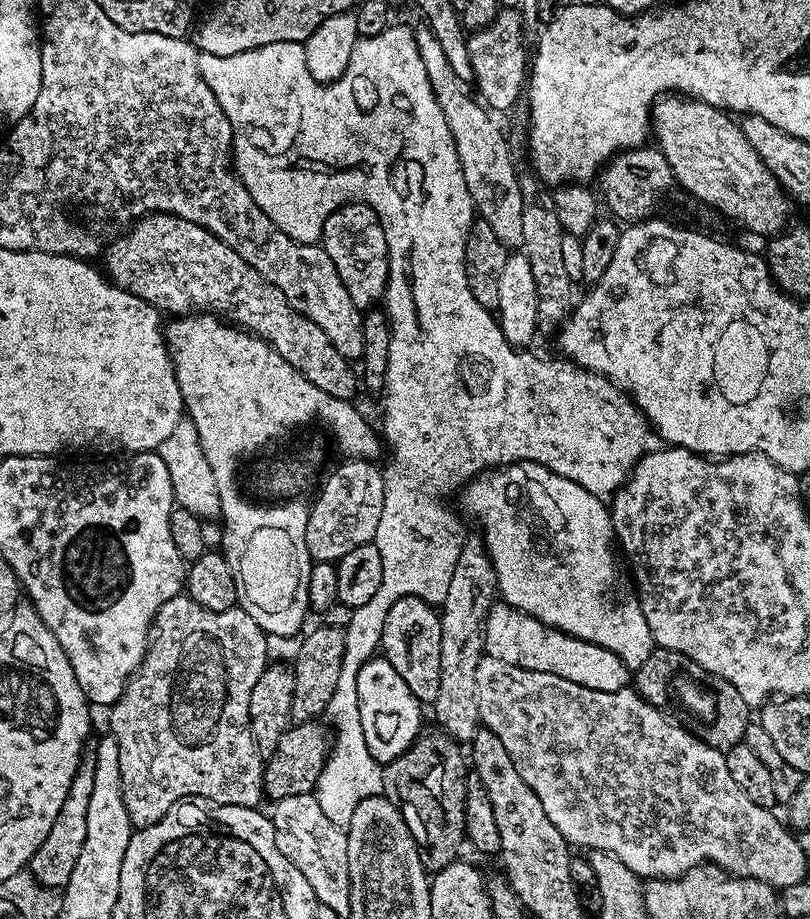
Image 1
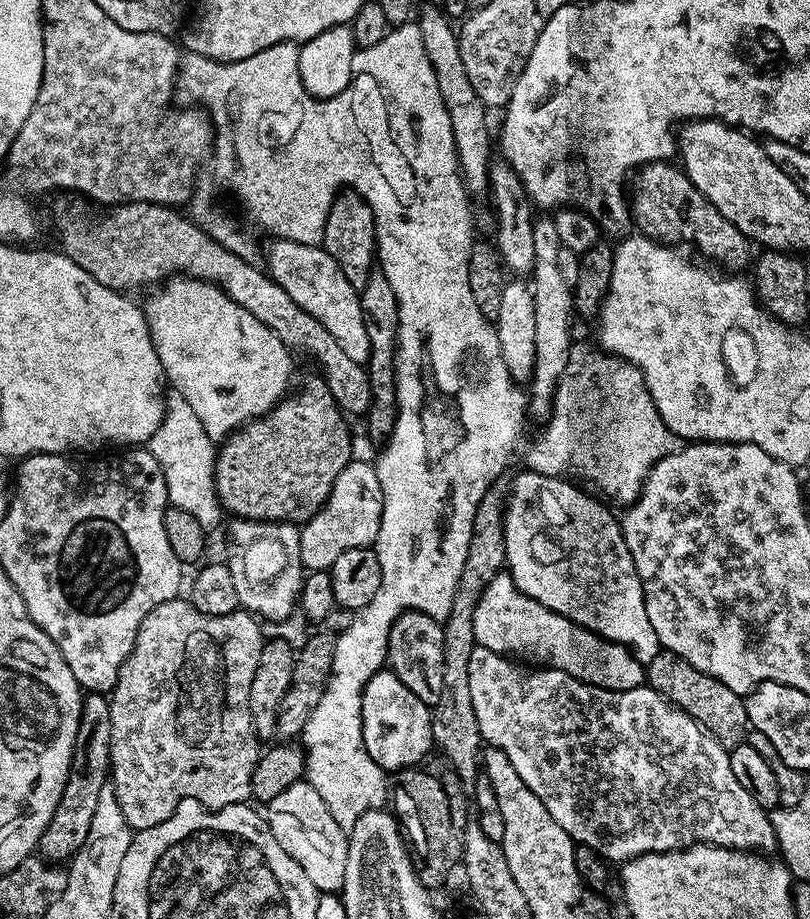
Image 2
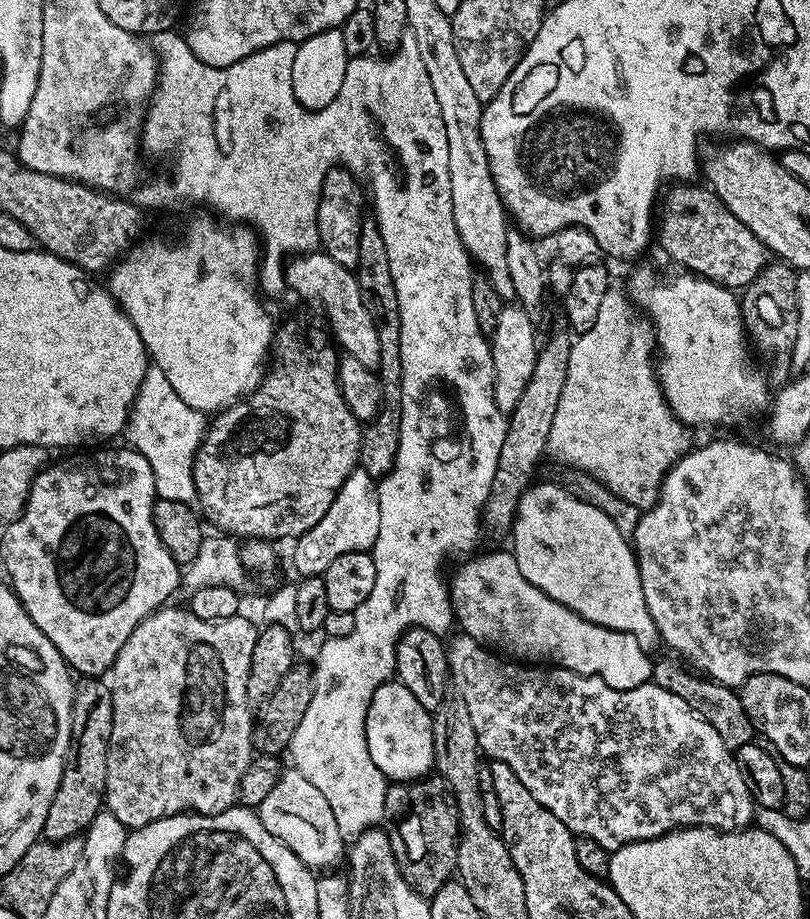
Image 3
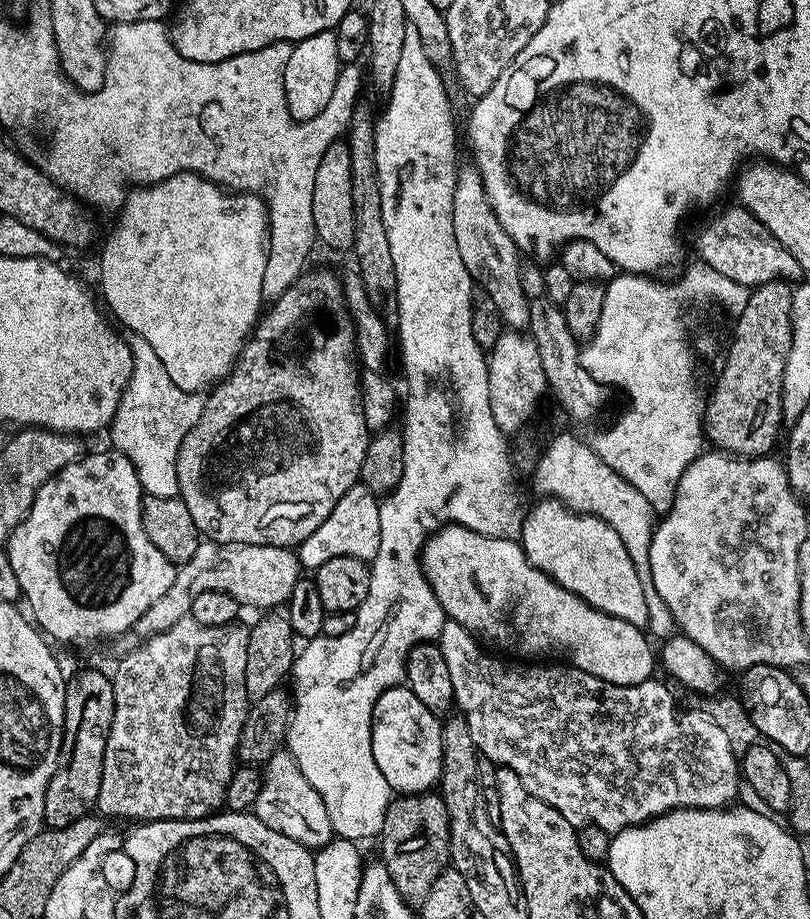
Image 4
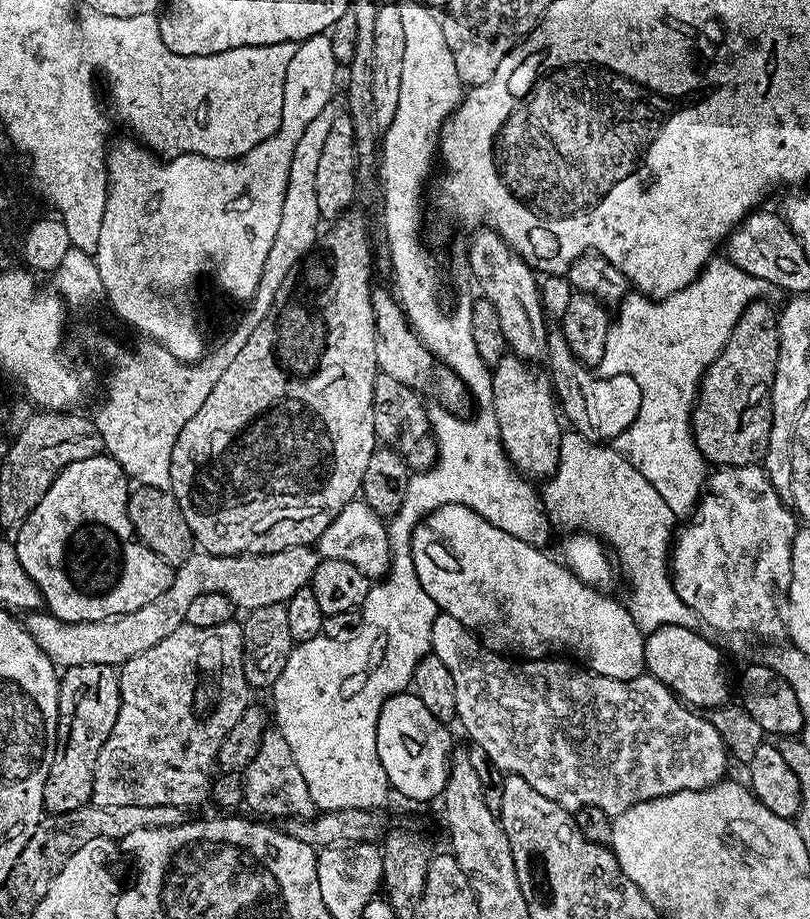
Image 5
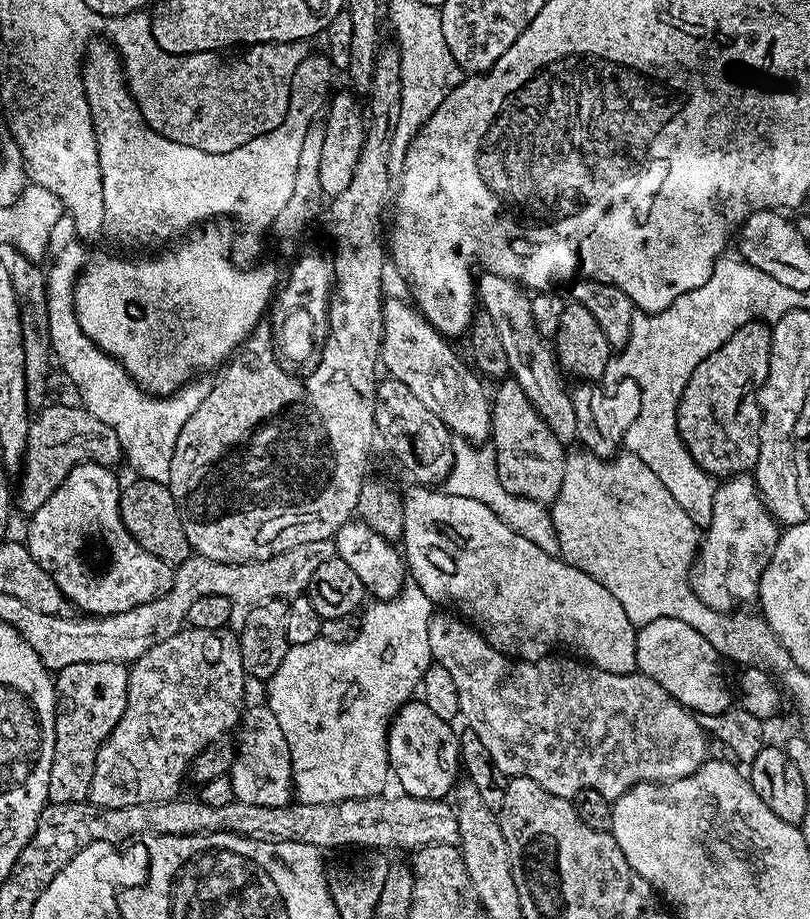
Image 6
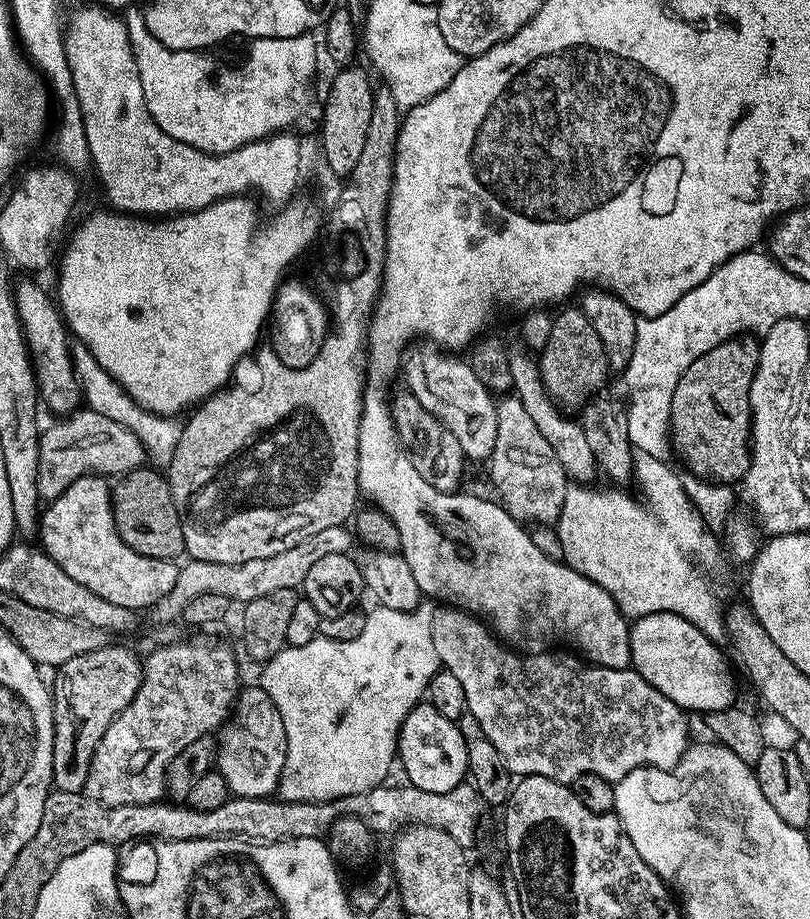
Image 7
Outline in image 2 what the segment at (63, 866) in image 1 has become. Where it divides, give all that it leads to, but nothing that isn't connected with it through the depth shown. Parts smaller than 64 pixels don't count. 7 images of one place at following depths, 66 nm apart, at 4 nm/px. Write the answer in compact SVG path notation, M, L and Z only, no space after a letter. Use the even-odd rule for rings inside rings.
M90 692L80 702L80 725L72 751L72 765L68 771L66 786L62 790L62 798L58 798L58 806L38 845L39 855L45 861L71 861L72 857L76 855L76 851L86 842L86 834L90 834L90 822L94 818L94 810L98 806L98 794L102 792L102 786L110 778L110 766L110 700L107 695Z

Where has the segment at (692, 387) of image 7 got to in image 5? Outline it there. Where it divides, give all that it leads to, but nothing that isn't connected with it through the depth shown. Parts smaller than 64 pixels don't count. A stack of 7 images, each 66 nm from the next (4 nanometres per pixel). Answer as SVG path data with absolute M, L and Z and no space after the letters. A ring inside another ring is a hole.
M759 299L746 306L726 346L720 351L718 358L714 358L710 367L704 370L704 377L700 380L696 402L690 413L690 427L698 450L712 466L737 468L747 464L760 464L766 454L772 425L770 389L774 382L774 370L780 349L780 322L777 309L764 303L768 302Z

